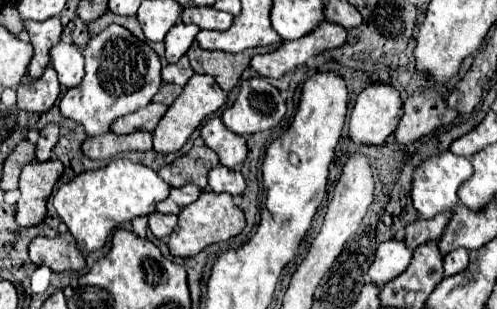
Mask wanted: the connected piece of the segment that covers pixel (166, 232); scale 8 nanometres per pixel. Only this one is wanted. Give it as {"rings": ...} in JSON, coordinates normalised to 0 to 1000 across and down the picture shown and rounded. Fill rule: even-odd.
{"rings":[[[328,689],[300,696],[300,741],[316,773],[336,780],[352,735],[356,735],[356,696],[328,696]]]}

